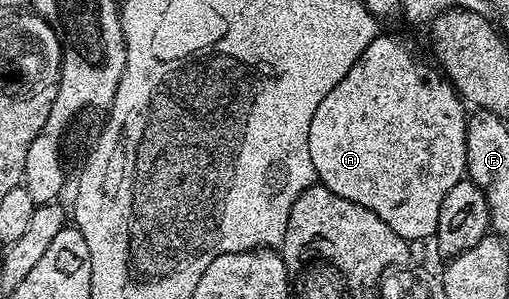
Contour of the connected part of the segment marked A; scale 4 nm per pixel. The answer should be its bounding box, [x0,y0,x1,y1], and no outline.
[309,36,467,240]

